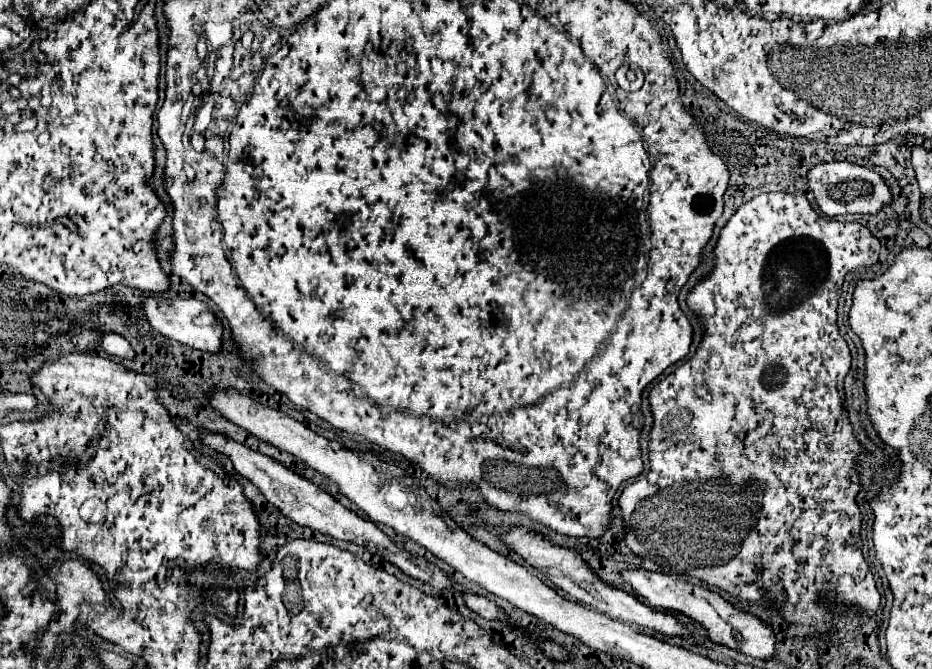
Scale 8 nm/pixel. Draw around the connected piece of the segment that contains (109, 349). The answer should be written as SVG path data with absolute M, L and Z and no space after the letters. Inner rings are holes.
M106 333L100 339L100 345L102 345L104 353L110 357L120 357L120 359L134 359L136 357L132 345L118 333Z

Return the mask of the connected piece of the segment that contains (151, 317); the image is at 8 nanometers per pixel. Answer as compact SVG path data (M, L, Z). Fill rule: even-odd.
M144 297L142 303L142 313L146 317L146 321L152 325L154 331L162 333L168 339L176 339L184 345L190 345L194 349L202 349L202 351L210 351L210 353L218 353L222 343L222 323L214 317L214 313L210 311L210 307L198 299L170 299L170 311L162 311L158 299L154 297ZM208 313L208 325L200 325L200 315Z

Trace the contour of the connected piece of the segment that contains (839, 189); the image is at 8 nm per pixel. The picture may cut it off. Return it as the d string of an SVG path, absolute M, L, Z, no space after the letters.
M834 161L834 163L820 163L810 169L808 173L808 185L814 193L822 213L826 217L838 217L848 213L868 213L874 215L882 211L882 207L892 203L892 191L886 185L884 177L868 167L860 167L848 161Z

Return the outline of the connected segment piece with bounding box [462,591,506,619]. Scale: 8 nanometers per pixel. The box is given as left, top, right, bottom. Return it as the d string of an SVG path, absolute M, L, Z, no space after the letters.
M462 591L462 593L464 593L466 605L468 605L474 613L478 613L480 617L484 617L484 619L506 619L506 615L496 607L496 603L488 601L488 599L472 593L472 591Z

